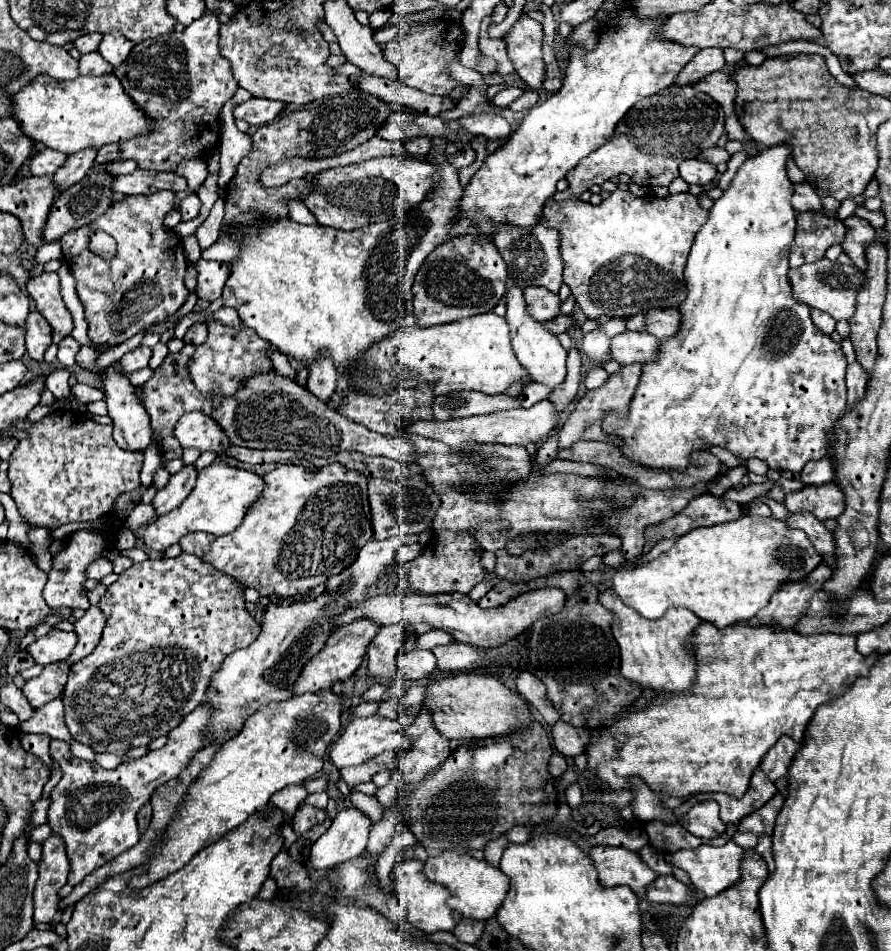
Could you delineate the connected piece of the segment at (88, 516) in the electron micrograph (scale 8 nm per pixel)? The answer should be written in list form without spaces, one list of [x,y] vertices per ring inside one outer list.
[[[56,410],[38,422],[14,420],[12,422],[18,430],[26,432],[26,438],[18,440],[14,452],[8,460],[8,478],[20,514],[38,526],[62,526],[68,522],[84,522],[96,520],[112,512],[114,500],[122,492],[132,492],[140,486],[140,470],[142,470],[142,452],[126,452],[116,446],[112,438],[112,426],[102,426],[90,416],[78,410]]]

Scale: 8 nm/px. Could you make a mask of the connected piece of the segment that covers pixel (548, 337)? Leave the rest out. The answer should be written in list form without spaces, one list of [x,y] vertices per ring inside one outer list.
[[[516,286],[508,288],[506,300],[508,300],[506,322],[510,326],[510,340],[512,340],[512,348],[514,348],[518,362],[526,368],[526,372],[530,372],[532,382],[544,384],[548,388],[556,388],[566,378],[566,350],[560,346],[560,342],[554,334],[550,334],[546,328],[542,328],[540,322],[532,320],[528,316],[526,302],[524,302],[520,288],[516,288]]]

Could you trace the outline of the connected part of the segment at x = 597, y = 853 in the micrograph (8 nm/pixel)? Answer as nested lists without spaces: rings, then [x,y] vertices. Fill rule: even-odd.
[[[594,846],[588,852],[602,886],[628,886],[638,898],[644,898],[646,888],[658,876],[652,872],[636,852],[618,846]]]

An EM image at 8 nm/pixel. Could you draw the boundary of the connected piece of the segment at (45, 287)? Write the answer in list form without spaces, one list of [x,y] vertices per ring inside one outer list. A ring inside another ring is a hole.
[[[42,272],[40,276],[32,276],[26,288],[28,288],[28,296],[36,304],[36,310],[52,326],[52,340],[54,344],[58,344],[64,336],[72,332],[72,316],[62,302],[58,274]]]

